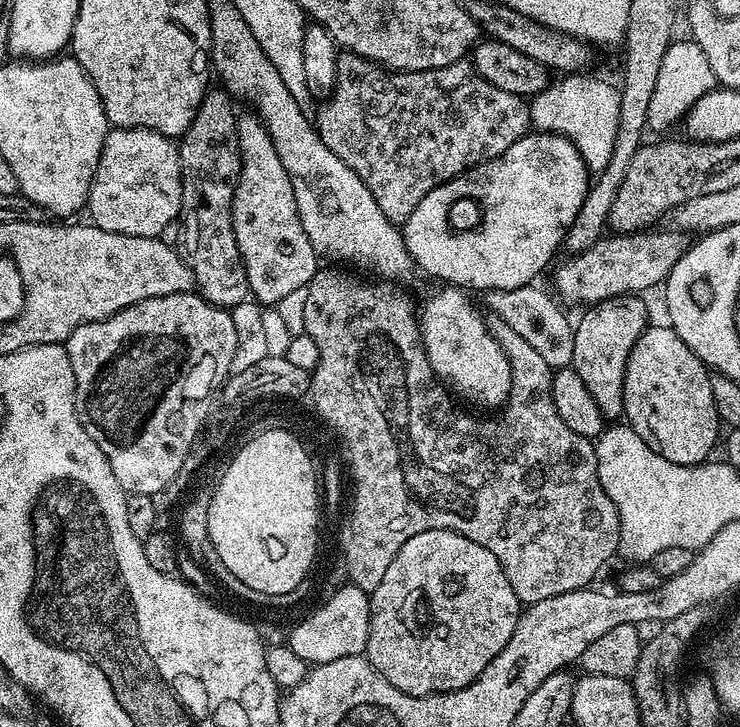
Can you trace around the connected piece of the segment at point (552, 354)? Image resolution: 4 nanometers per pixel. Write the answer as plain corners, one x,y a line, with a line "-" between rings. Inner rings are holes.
530,283
521,288
514,288
511,292
489,291
488,304
496,311
495,315
509,324
517,334
522,334
522,338
526,338
526,342
530,342
530,346
534,346
534,350
538,350
538,354
542,354
542,358
546,358
548,364
571,365
574,354
573,321
568,321
567,314
559,308
561,305
554,299
551,291
543,292
536,287
535,283

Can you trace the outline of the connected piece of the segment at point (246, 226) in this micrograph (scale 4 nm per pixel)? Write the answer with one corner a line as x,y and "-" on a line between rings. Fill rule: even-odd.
241,113
237,119
239,152
241,158
239,180
235,185
232,199
232,225
235,241
238,242
240,257
244,260
244,269
251,297
262,306
276,306
294,292
307,287
320,266
319,257
313,244
302,229
300,215
297,214
297,203
294,200
294,190
289,175
278,158
273,140
265,130
260,117
255,113

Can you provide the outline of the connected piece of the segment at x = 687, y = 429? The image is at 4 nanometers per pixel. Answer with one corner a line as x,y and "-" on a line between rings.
671,326
663,327
645,328
638,342
634,342
634,350
630,350
624,375
624,416
628,427
648,443
650,450
662,454
662,458
679,464
702,464
711,457
708,455
722,428
710,390
710,369
693,354
686,342
682,342
682,338
678,338

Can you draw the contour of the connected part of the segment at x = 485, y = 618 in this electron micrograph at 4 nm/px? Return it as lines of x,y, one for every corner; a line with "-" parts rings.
426,530
422,534
414,534
414,538
410,538
410,542
402,546
402,550
398,550
394,562
386,566
386,574
382,574
382,582
378,582
376,589
370,593
368,601
370,602
370,634
364,647
364,656
372,663
374,670
382,674
386,682
390,682
390,686
402,690
402,694
411,696
433,696
439,692
457,692
470,686
470,682
477,680
490,666
490,662
498,658
502,646
510,642
510,634
514,634
522,611
521,602
514,594
514,586
510,586
498,558
494,558
494,554
486,550
486,546
478,546
478,542
470,542
470,538
450,530

